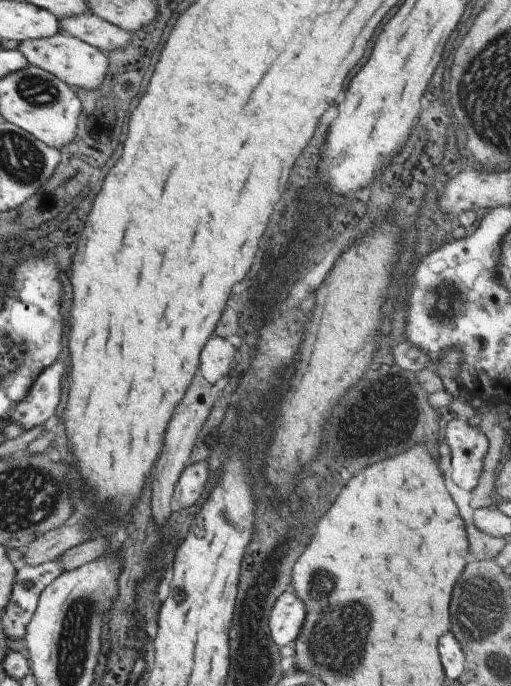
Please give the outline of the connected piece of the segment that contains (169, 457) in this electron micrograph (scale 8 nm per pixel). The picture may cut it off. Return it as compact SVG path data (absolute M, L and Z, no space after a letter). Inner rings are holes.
M200 370L198 374L194 376L194 382L192 386L188 388L182 404L176 408L170 424L168 424L168 430L166 430L166 442L164 442L164 450L160 454L160 460L156 462L156 468L154 468L154 482L152 482L152 510L154 510L155 522L160 524L166 524L170 514L174 510L173 492L180 476L180 472L184 470L190 463L190 453L192 452L192 446L194 446L194 440L202 428L202 424L206 422L210 410L214 404L214 393L210 392L210 384L204 382Z

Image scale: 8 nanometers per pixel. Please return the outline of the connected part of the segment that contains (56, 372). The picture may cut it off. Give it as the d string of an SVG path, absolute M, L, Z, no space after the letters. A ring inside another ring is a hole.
M56 362L47 366L35 379L25 399L20 401L9 416L10 423L20 425L24 431L42 426L56 414L56 408L62 398L62 378L66 374L66 366Z

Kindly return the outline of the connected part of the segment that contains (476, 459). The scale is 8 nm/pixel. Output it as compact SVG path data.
M459 417L448 423L444 442L450 447L453 482L472 492L484 470L482 460L488 452L488 438L479 426L469 426L467 419Z

